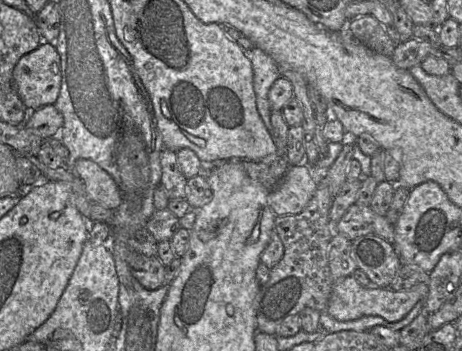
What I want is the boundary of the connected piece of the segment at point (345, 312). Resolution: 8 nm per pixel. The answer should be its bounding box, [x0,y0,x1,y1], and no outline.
[326,275,428,322]

